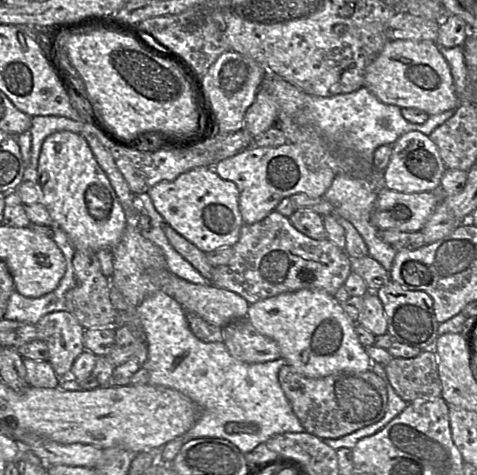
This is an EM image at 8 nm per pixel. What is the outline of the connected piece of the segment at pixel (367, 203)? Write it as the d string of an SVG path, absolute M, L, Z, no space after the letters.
M336 175L324 198L332 204L334 216L348 220L357 229L368 248L368 255L390 272L397 250L380 239L378 229L371 223L370 217L377 199L374 187L359 179Z

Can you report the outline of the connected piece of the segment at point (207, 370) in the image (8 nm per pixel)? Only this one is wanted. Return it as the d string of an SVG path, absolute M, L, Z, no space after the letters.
M156 290L154 293L147 296L143 302L137 307L138 318L142 329L146 335L146 343L148 346L148 357L146 362L143 364L144 369L148 370L150 373L149 384L164 386L167 388L175 389L182 394L189 397L192 401L194 401L201 410L201 416L197 420L197 422L182 436L177 437L175 439L183 440L183 444L193 438L199 437L213 437L213 438L222 438L233 445L235 445L240 452L243 454L250 452L260 443L265 443L271 436L275 434L281 434L285 432L293 432L293 433L301 433L306 432L305 428L301 425L297 416L295 415L291 404L286 398L284 391L281 388L281 385L278 380L278 372L279 369L288 363L288 361L284 358L279 358L272 361L262 362L262 363L246 363L234 358L227 350L224 342L203 342L199 340L190 330L188 322L185 318L184 309L182 306L171 296L167 295L161 290Z

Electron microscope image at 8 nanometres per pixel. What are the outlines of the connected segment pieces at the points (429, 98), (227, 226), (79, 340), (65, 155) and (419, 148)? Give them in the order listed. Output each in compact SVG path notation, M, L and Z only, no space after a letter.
M388 41L367 67L364 87L385 104L420 109L429 115L454 109L459 104L450 68L436 43L430 41Z
M213 168L191 169L180 174L173 181L161 181L155 184L147 194L165 222L204 253L222 247L232 247L239 240L240 231L244 225L239 210L239 190L233 182L221 179Z
M55 311L44 315L36 323L38 340L44 341L49 349L48 362L60 378L66 378L77 357L85 350L83 345L84 328L73 314L67 311Z
M60 131L46 137L37 171L36 186L41 201L75 250L87 249L97 253L101 249L116 246L126 227L125 214L107 175L83 136L71 131Z
M410 131L392 145L390 162L384 171L384 186L401 193L431 192L440 186L445 171L438 148L431 138L422 132Z

